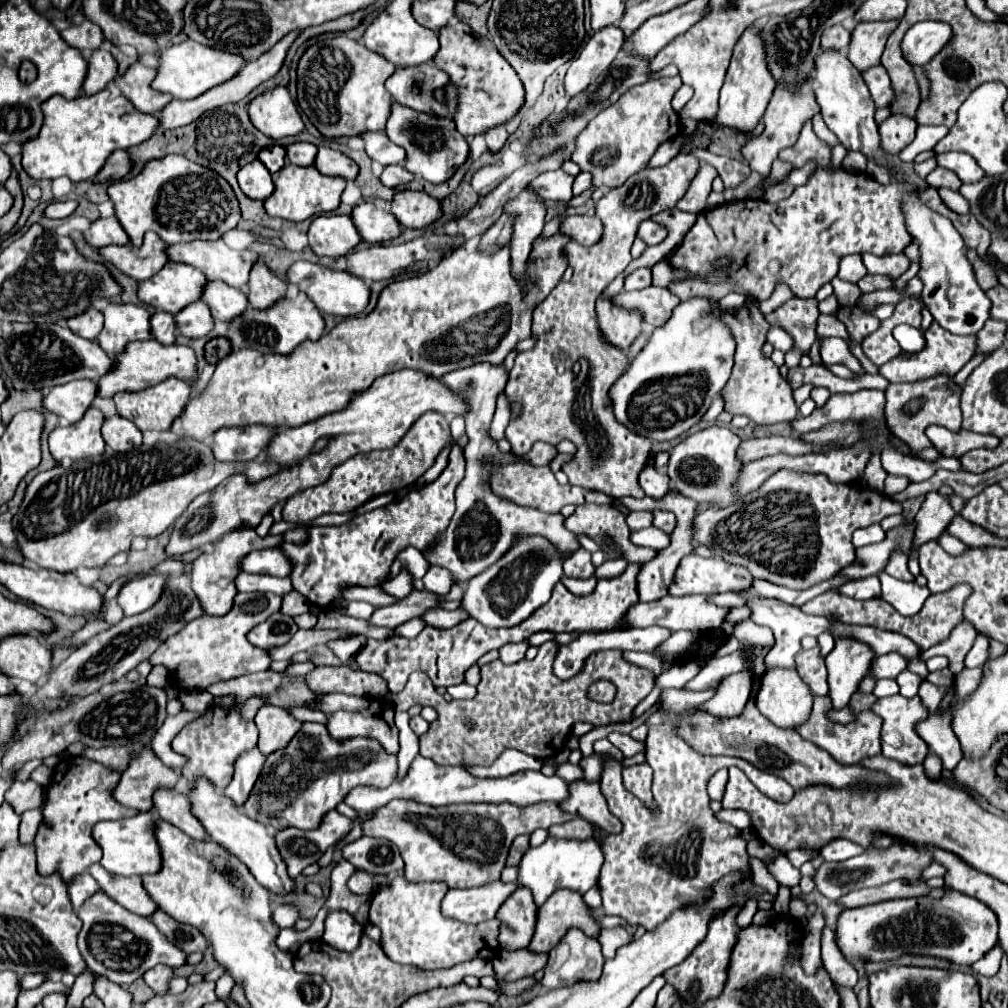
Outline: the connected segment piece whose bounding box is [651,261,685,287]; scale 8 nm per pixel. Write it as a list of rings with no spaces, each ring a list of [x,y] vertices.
[[[667,261],[655,263],[655,265],[651,267],[651,273],[653,273],[653,277],[655,277],[653,285],[659,285],[659,287],[665,287],[665,285],[667,285],[671,279],[675,279],[675,277],[685,277],[683,271],[673,271],[673,269],[667,265]]]

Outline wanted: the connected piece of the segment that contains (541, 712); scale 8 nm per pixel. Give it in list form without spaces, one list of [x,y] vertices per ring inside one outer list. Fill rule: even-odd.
[[[547,641],[539,647],[539,655],[533,661],[523,659],[519,663],[505,665],[501,659],[495,659],[485,663],[481,667],[477,695],[469,701],[443,699],[435,693],[431,679],[421,671],[411,673],[405,689],[389,693],[387,699],[395,711],[408,711],[414,705],[433,707],[437,711],[437,719],[429,723],[429,731],[419,735],[419,753],[423,757],[429,757],[439,765],[489,767],[505,749],[519,749],[531,757],[551,757],[561,749],[577,721],[585,721],[595,727],[619,721],[627,717],[655,685],[655,673],[627,663],[621,659],[621,651],[591,653],[583,669],[571,677],[571,681],[559,681],[553,673],[553,661],[559,647],[561,645],[557,641]],[[599,679],[607,679],[617,687],[613,703],[597,703],[587,697],[587,689]]]

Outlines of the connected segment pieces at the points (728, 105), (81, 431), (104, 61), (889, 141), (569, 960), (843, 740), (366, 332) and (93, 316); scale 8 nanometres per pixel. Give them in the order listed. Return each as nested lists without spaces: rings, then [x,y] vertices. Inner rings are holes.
[[[751,25],[743,31],[739,41],[735,43],[731,63],[725,75],[725,83],[721,87],[721,97],[719,97],[719,111],[717,111],[717,123],[739,129],[739,131],[751,131],[755,125],[761,121],[769,99],[775,89],[775,79],[771,77],[771,71],[765,61],[765,49],[763,49],[763,39],[759,37],[759,27]]]
[[[95,407],[87,409],[81,421],[75,425],[61,427],[57,425],[49,433],[49,451],[55,461],[63,457],[71,459],[85,459],[93,455],[101,455],[105,449],[105,441],[101,437],[101,423],[103,413]]]
[[[97,49],[87,59],[87,77],[83,81],[83,93],[85,95],[99,93],[115,77],[117,77],[117,63],[115,63],[115,59],[111,57],[109,51]]]
[[[891,115],[889,119],[885,119],[879,127],[883,151],[889,155],[901,153],[913,141],[915,129],[917,129],[917,121],[911,117]]]
[[[571,927],[555,949],[549,951],[541,985],[547,989],[567,987],[581,979],[595,981],[601,975],[605,959],[597,939],[587,937],[581,929]]]
[[[855,693],[849,701],[851,707],[855,707],[855,715],[857,719],[849,725],[837,725],[833,721],[829,721],[825,717],[825,711],[831,709],[831,699],[825,695],[825,697],[815,697],[815,703],[813,703],[813,711],[811,711],[811,717],[807,723],[803,723],[799,727],[799,735],[807,741],[811,741],[813,745],[819,745],[819,749],[831,753],[831,757],[835,757],[835,761],[843,763],[843,765],[857,765],[859,761],[863,759],[869,759],[869,757],[875,757],[881,753],[881,739],[879,739],[879,731],[881,731],[881,719],[871,713],[869,705],[875,701],[875,695],[865,695],[865,693]]]
[[[555,233],[551,237],[539,235],[539,239],[535,239],[531,261],[527,261],[527,297],[523,297],[523,289],[519,289],[519,281],[511,277],[509,245],[495,253],[483,253],[479,249],[469,251],[465,245],[459,245],[459,249],[453,249],[427,273],[391,281],[379,293],[377,305],[369,315],[343,319],[319,341],[305,341],[287,357],[279,353],[265,355],[265,363],[259,365],[259,353],[253,349],[231,353],[217,363],[209,385],[199,395],[191,397],[187,409],[183,409],[183,413],[173,421],[171,431],[183,439],[205,441],[213,437],[213,433],[221,427],[299,427],[313,421],[315,417],[343,409],[349,397],[353,397],[351,393],[365,391],[377,377],[399,369],[423,369],[423,373],[431,373],[431,377],[443,377],[449,371],[469,367],[479,361],[499,365],[519,341],[531,335],[533,309],[549,295],[549,291],[559,283],[563,271],[567,269],[567,259],[563,255],[567,243],[569,237],[563,237],[563,233]]]
[[[91,307],[79,313],[79,317],[69,317],[67,323],[69,323],[67,327],[73,329],[75,335],[83,339],[95,339],[103,327],[103,313]]]

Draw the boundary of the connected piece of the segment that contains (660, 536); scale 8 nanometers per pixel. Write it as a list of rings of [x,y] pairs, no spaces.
[[[649,527],[649,529],[641,529],[631,533],[631,541],[639,547],[651,547],[655,551],[661,551],[669,545],[669,535],[659,531],[657,527]]]

